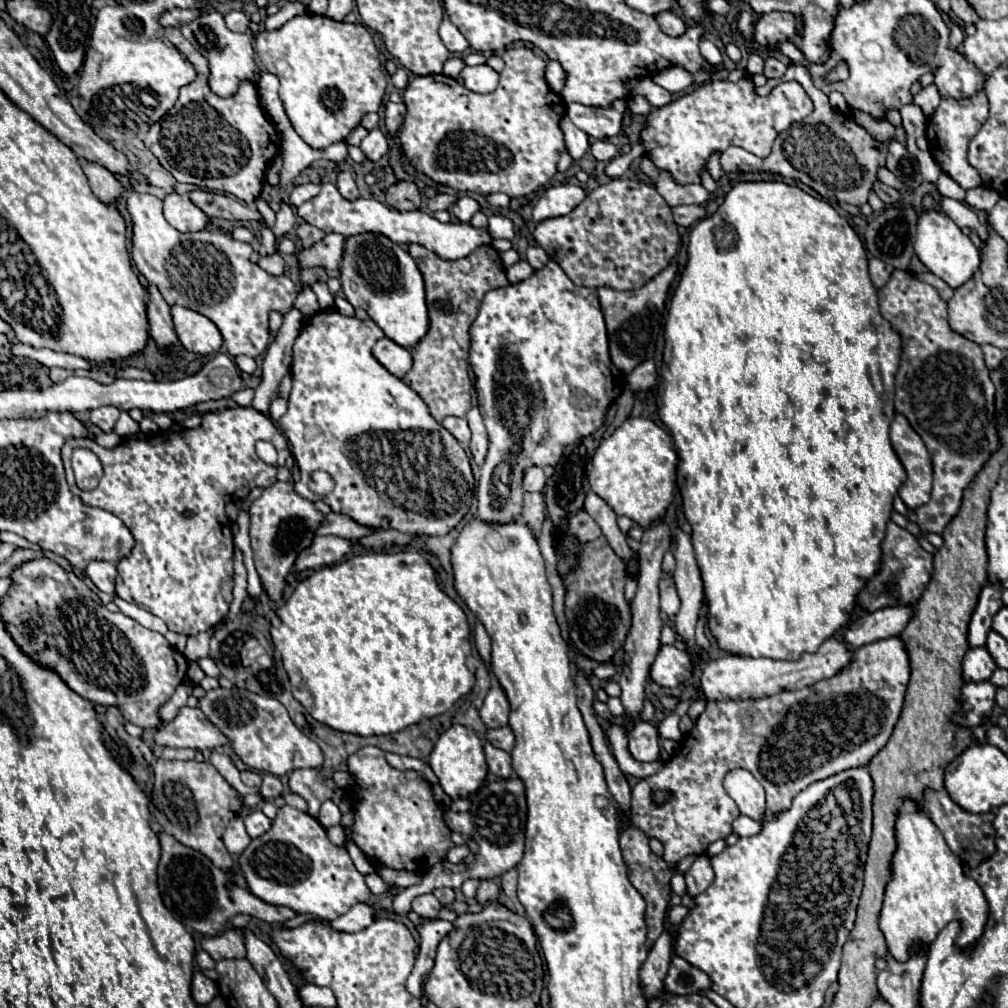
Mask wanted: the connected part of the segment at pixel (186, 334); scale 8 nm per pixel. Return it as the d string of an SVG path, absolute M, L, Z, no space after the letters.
M171 306L171 316L175 332L187 350L195 354L219 352L223 338L219 328L207 316L183 306Z

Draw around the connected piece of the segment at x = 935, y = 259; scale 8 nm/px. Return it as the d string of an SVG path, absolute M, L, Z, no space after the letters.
M923 210L919 224L917 224L915 252L917 252L919 260L933 274L943 278L951 288L959 288L979 268L979 250L973 246L969 236L965 236L961 232L961 228L947 214L937 212L937 210Z

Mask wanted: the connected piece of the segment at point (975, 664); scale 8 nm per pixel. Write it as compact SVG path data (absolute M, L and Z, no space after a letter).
M981 646L979 650L969 650L963 658L963 682L985 682L991 678L995 670L993 658L987 654L987 648Z

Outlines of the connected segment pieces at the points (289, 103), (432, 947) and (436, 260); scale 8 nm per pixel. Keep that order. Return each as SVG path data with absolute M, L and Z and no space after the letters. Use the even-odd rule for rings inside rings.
M321 14L295 16L275 32L267 32L267 30L259 32L255 36L255 52L257 52L263 68L279 78L279 82L281 82L279 96L283 98L285 112L291 118L295 132L309 146L327 148L335 142L345 140L347 134L355 126L359 126L361 118L367 112L377 112L383 102L387 78L381 68L379 52L371 40L371 34L359 22L355 22L355 24L337 22L337 20L331 20Z
M429 920L423 926L419 926L417 930L421 936L421 942L419 942L419 954L417 954L413 972L407 978L407 990L415 998L423 998L423 980L433 968L435 952L437 952L441 938L453 930L453 924L445 922L445 920Z
M409 244L409 254L419 264L419 270L425 280L429 330L409 350L413 354L413 368L403 378L403 382L423 398L423 402L429 406L431 416L437 422L441 422L445 416L465 416L465 412L471 406L471 388L473 388L467 374L469 328L477 318L483 296L489 290L495 290L493 286L499 286L501 282L503 286L509 284L505 268L501 270L499 254L491 246L479 246L473 254L459 260L443 260L435 252L419 244ZM479 262L487 262L487 268L491 270L483 274L485 266L481 268Z

